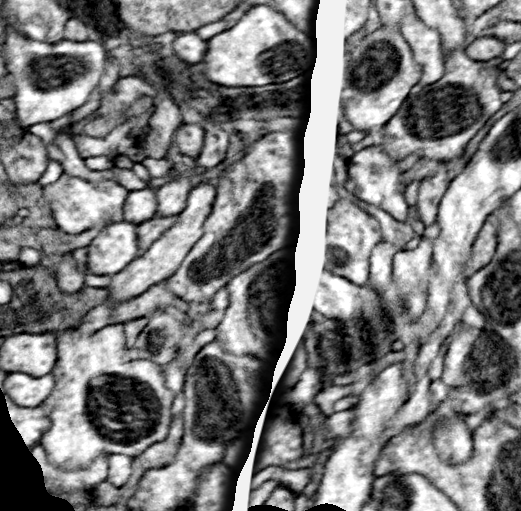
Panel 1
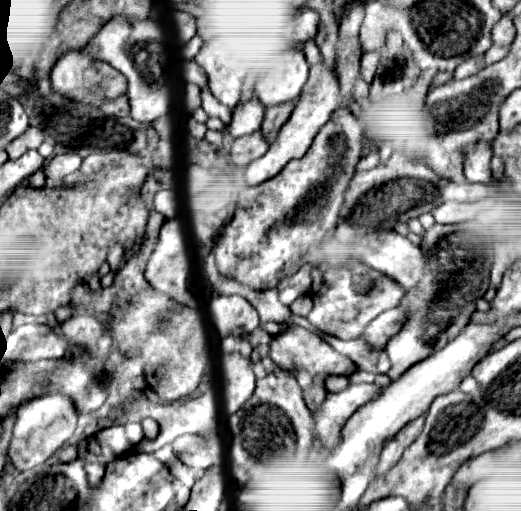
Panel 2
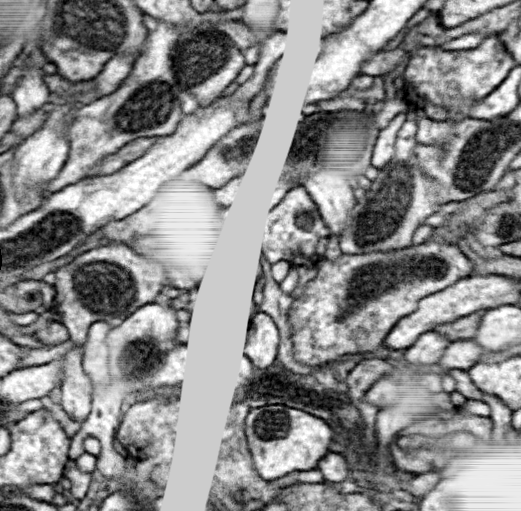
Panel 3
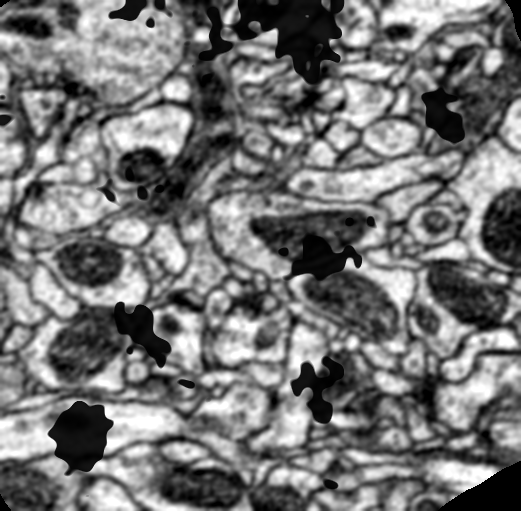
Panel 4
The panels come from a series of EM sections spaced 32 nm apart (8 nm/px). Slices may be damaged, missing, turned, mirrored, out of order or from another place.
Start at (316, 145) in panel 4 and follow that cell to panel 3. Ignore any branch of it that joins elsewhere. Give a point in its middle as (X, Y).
(428, 347)

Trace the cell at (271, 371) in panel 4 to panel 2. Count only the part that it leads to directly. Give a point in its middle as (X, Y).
(378, 332)

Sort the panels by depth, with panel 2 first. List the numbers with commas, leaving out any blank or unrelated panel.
2, 3, 1, 4

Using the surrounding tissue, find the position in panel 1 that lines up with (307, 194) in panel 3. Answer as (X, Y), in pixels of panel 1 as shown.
(351, 280)

